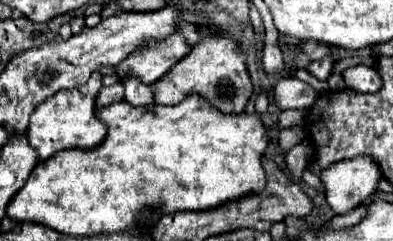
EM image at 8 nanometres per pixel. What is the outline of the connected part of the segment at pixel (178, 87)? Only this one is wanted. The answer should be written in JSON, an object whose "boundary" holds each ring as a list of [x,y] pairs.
{"boundary":[[[210,36],[196,44],[190,54],[180,60],[168,76],[162,76],[154,86],[156,104],[178,104],[186,94],[196,92],[204,96],[212,106],[228,114],[242,114],[248,98],[252,96],[252,80],[246,68],[246,58],[242,54],[240,42],[232,36]]]}

